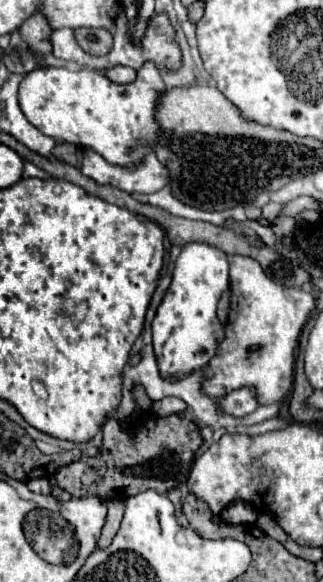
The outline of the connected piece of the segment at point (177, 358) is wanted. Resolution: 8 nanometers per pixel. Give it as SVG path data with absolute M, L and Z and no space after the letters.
M206 243L184 245L176 259L170 289L152 321L154 353L164 375L184 375L208 365L224 337L224 329L216 317L216 305L224 289L228 289L226 253Z

